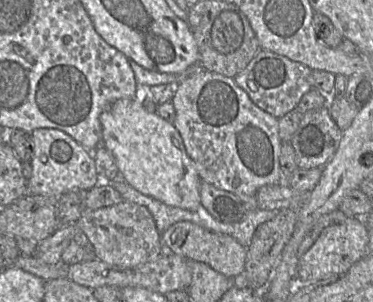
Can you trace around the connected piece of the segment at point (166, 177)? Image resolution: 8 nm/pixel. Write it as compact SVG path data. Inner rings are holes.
M135 97L114 102L100 115L100 123L101 146L114 156L124 181L169 206L187 210L196 210L201 206L201 179L174 125L157 113L147 112Z

